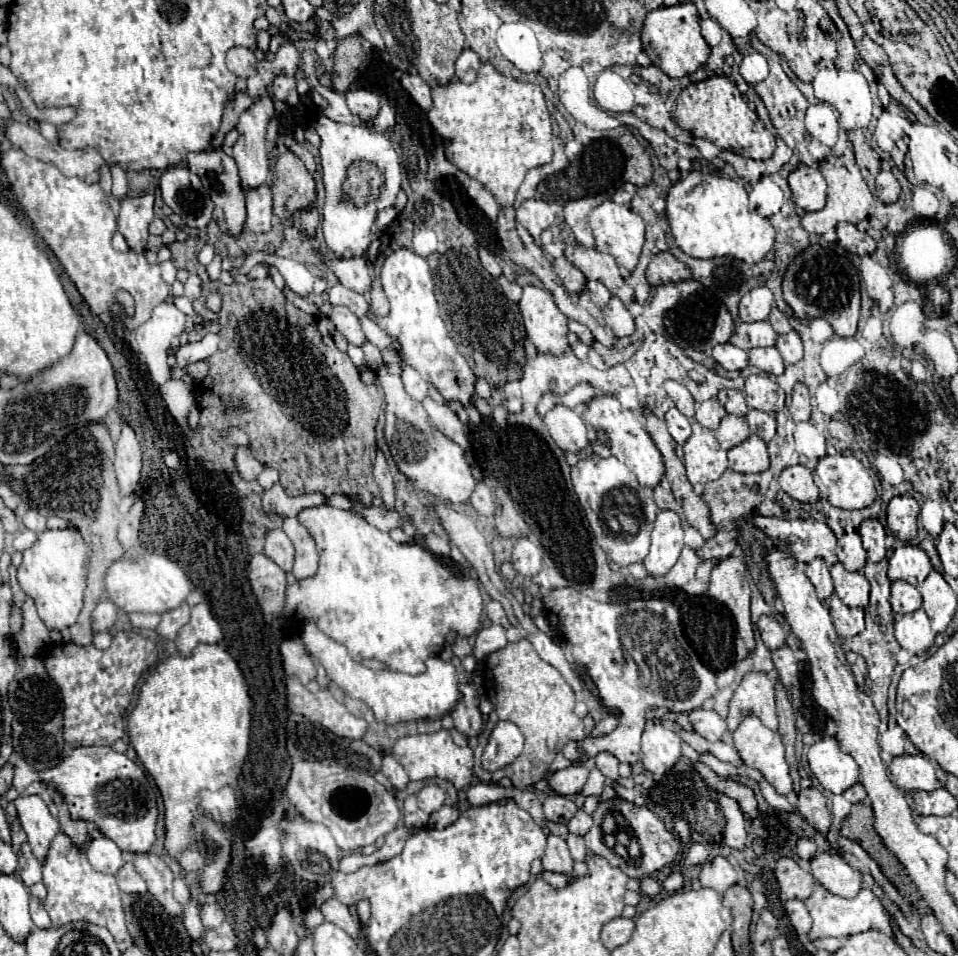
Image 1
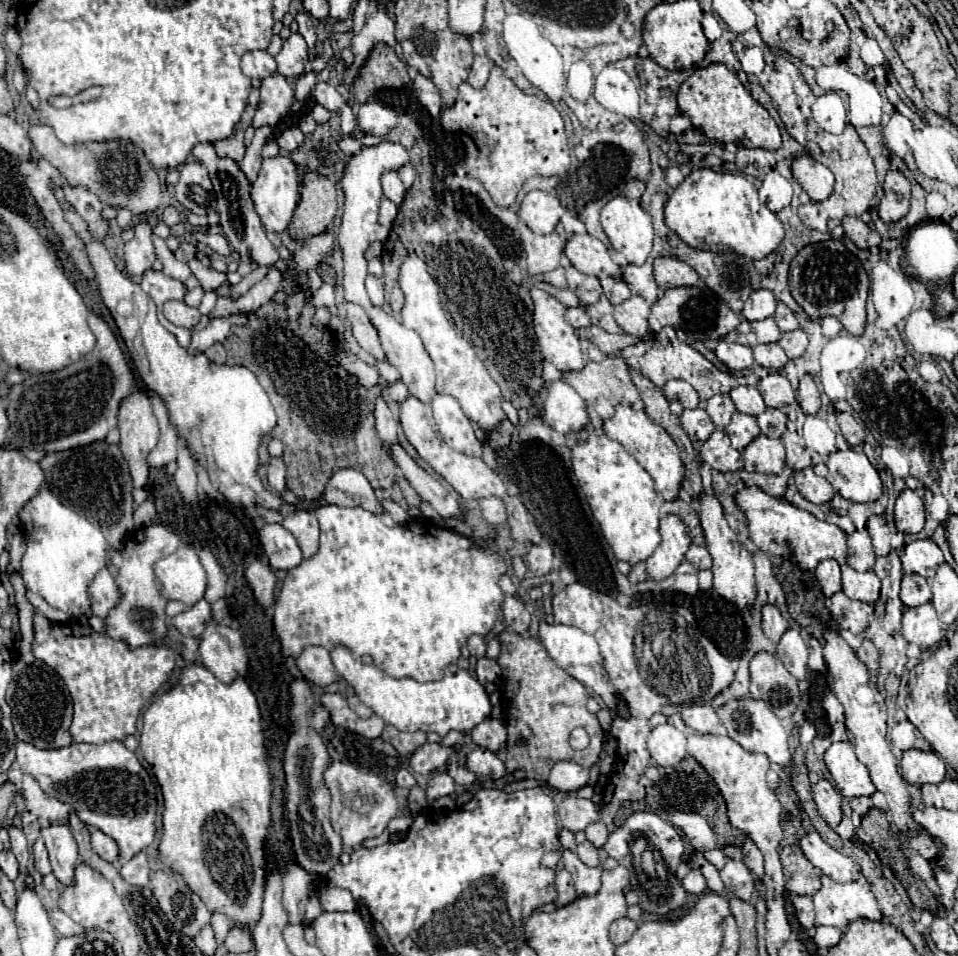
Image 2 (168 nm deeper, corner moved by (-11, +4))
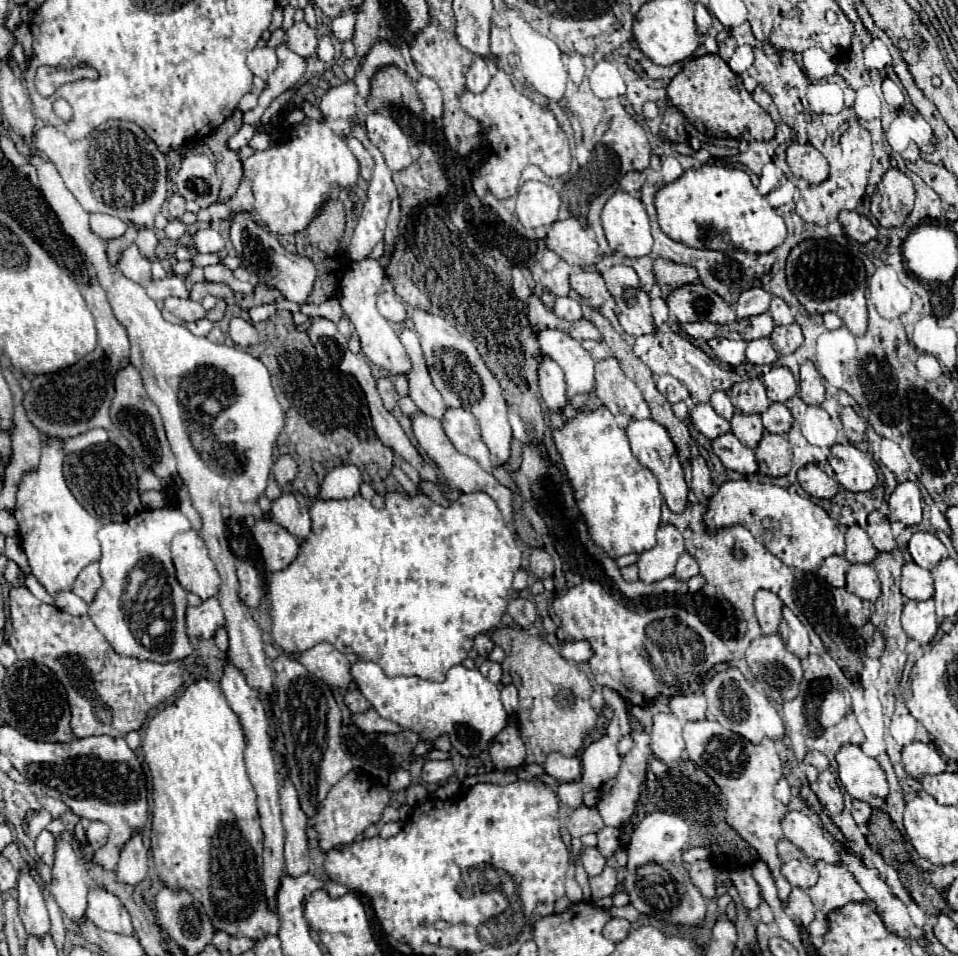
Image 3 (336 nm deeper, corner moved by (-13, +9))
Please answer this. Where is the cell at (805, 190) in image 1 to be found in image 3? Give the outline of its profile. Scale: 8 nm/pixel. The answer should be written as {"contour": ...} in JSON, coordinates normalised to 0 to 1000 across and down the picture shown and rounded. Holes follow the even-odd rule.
{"contour":[[[827,149],[820,157],[820,165],[827,182],[831,186],[839,186],[843,192],[856,192],[864,184],[862,165],[843,149]]]}

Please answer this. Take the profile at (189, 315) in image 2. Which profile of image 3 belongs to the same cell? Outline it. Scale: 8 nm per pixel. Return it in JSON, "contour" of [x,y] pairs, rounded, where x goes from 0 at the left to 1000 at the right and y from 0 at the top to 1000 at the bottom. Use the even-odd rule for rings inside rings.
{"contour":[[[173,312],[173,314],[171,314],[171,322],[177,324],[182,331],[186,331],[186,333],[192,335],[192,337],[200,337],[200,335],[215,333],[215,324],[211,322],[209,316],[203,316],[203,314]]]}

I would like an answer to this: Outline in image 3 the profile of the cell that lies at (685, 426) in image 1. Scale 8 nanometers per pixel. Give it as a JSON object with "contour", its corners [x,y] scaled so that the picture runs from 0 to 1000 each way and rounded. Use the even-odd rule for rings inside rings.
{"contour":[[[739,421],[727,423],[724,431],[720,433],[720,439],[729,452],[733,452],[737,458],[745,460],[758,452],[762,452],[762,441],[756,439],[745,431],[745,427]]]}

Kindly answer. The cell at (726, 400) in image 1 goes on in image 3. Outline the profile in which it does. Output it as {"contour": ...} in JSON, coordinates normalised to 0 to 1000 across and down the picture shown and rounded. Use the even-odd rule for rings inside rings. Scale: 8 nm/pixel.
{"contour":[[[791,395],[766,402],[766,406],[762,406],[760,412],[764,416],[766,427],[777,433],[795,433],[804,425],[797,402]]]}

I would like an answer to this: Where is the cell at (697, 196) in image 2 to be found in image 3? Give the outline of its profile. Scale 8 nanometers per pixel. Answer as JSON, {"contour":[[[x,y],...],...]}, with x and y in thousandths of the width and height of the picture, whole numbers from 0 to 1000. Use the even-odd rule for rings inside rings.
{"contour":[[[735,172],[716,178],[708,188],[693,192],[683,207],[691,243],[720,259],[779,262],[797,266],[812,259],[820,249],[820,234],[812,222],[793,205],[783,184],[770,176]]]}

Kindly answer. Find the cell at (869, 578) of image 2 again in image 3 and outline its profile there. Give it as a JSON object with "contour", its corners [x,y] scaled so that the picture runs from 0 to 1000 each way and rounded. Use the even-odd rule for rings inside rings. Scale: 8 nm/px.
{"contour":[[[889,590],[883,600],[883,617],[900,628],[914,630],[919,623],[916,598],[910,590]]]}

